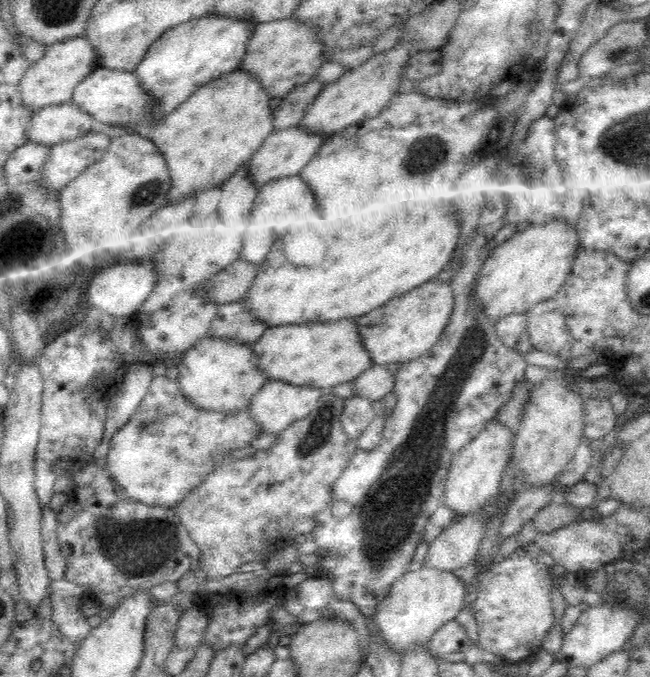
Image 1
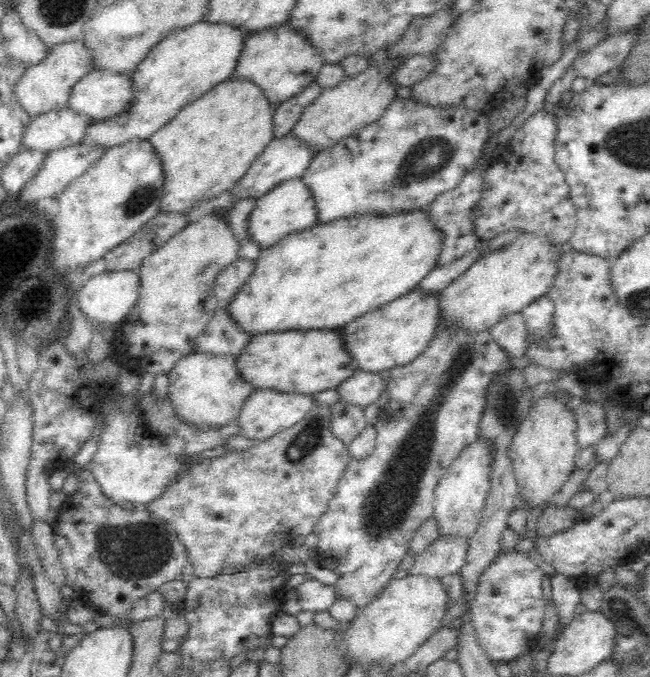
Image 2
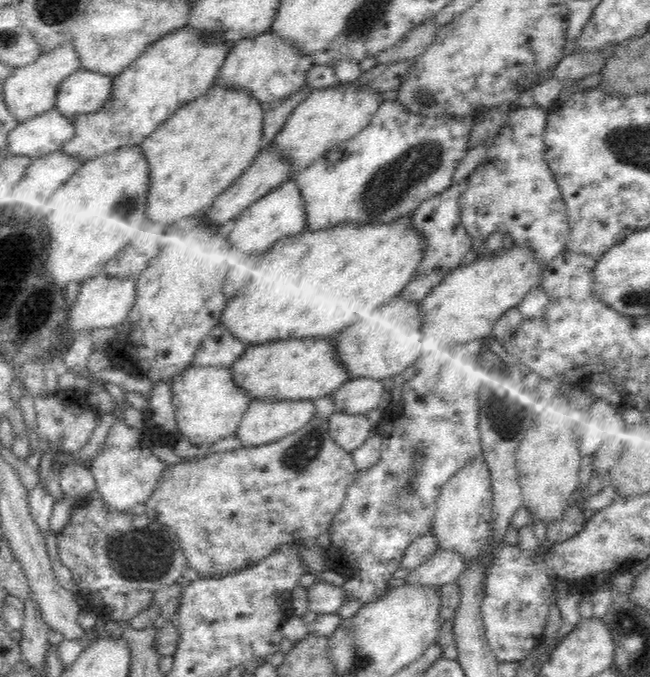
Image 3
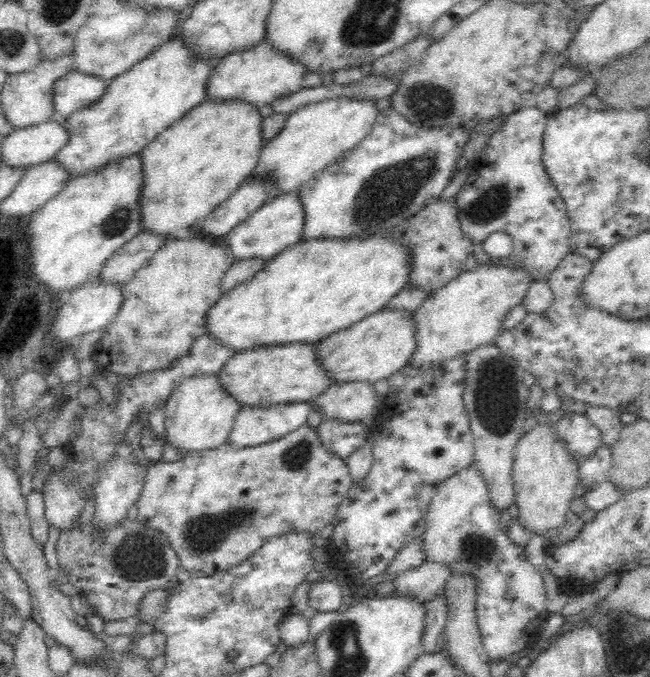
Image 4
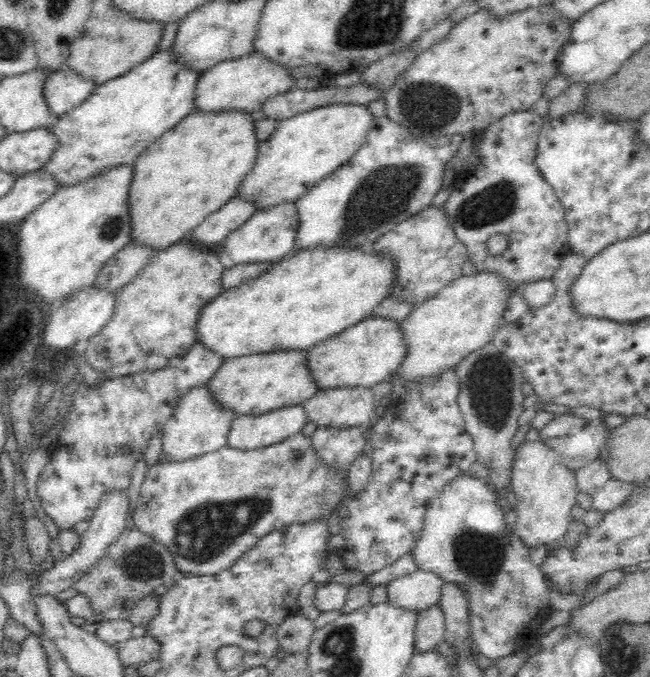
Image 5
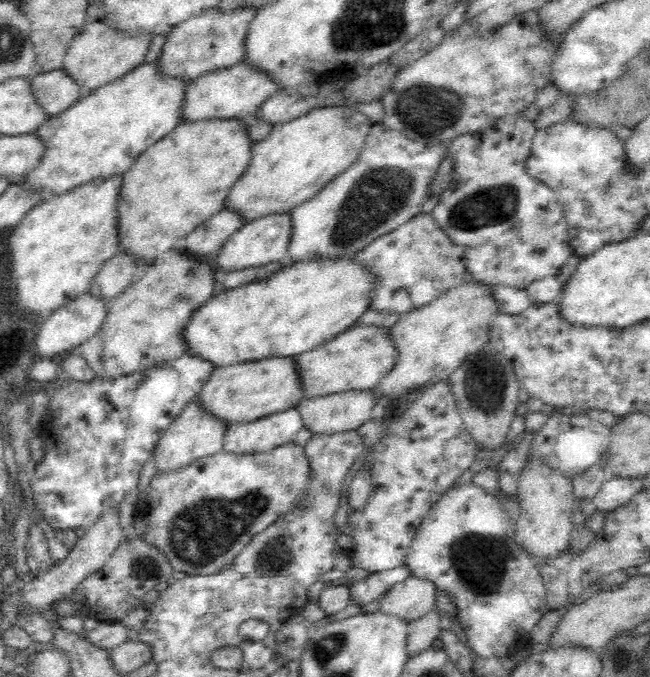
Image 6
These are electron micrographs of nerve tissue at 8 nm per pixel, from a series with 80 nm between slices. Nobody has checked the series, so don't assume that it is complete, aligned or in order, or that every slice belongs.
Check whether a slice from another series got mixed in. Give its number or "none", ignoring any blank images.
none

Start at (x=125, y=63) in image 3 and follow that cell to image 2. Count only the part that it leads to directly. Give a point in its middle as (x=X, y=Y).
(x=130, y=19)

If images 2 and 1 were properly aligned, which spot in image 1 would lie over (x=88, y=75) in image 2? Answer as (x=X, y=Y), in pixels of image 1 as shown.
(x=82, y=76)

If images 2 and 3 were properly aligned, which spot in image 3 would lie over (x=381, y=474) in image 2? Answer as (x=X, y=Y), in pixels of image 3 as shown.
(x=386, y=476)

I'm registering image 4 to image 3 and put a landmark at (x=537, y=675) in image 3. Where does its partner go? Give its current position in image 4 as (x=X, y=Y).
(x=532, y=673)

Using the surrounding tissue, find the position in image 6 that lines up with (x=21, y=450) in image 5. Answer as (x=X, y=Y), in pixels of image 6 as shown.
(x=21, y=450)

